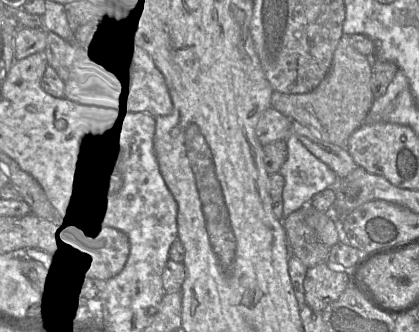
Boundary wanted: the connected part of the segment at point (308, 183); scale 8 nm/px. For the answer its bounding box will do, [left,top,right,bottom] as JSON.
[279,134,337,219]

